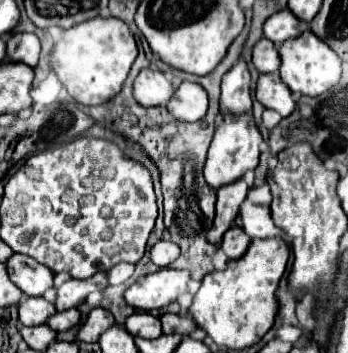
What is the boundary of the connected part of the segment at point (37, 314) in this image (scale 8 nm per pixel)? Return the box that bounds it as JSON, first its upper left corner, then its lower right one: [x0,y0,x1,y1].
[18,297,56,325]

